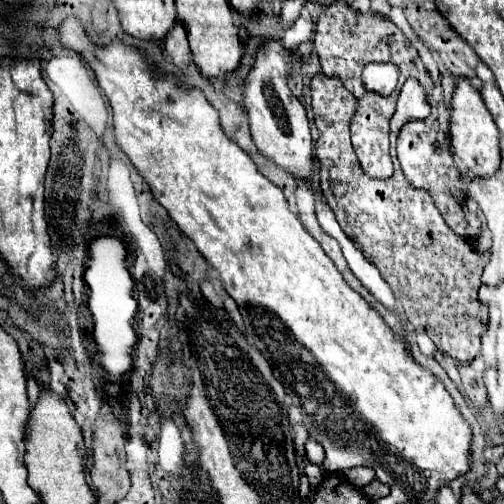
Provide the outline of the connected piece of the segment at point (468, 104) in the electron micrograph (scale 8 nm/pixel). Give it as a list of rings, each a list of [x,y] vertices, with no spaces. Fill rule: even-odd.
[[[460,79],[450,101],[450,151],[470,173],[496,173],[500,167],[500,131],[486,109],[480,91],[474,89],[466,79]]]

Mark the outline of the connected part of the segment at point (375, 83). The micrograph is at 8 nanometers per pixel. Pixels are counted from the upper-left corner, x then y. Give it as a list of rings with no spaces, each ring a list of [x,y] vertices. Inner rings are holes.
[[[370,63],[362,73],[364,85],[382,95],[390,95],[396,89],[398,77],[400,69],[394,63]]]

